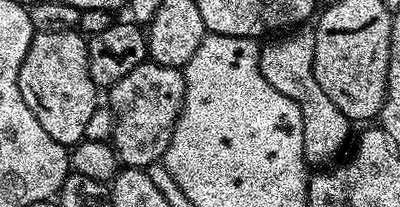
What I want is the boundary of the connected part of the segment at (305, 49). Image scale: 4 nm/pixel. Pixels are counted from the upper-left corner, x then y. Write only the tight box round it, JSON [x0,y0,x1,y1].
[260,24,352,166]

